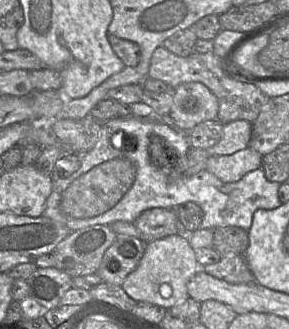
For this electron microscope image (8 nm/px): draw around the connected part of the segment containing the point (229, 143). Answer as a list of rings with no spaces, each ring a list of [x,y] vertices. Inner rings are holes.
[[[235,120],[224,124],[221,139],[206,149],[210,156],[231,155],[249,146],[252,123],[246,120]]]

